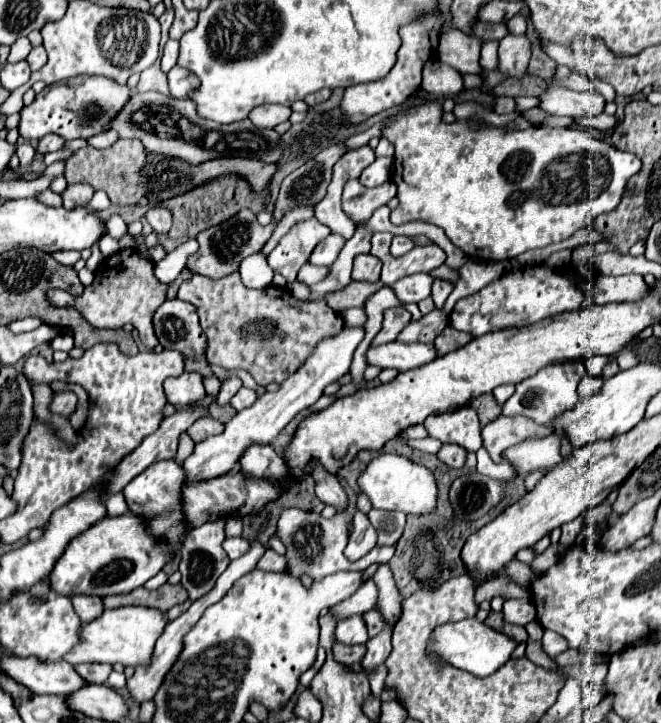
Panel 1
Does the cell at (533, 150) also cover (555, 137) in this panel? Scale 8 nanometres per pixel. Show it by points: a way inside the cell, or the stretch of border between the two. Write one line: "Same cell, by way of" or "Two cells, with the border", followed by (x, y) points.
Same cell, by way of (543, 140)

